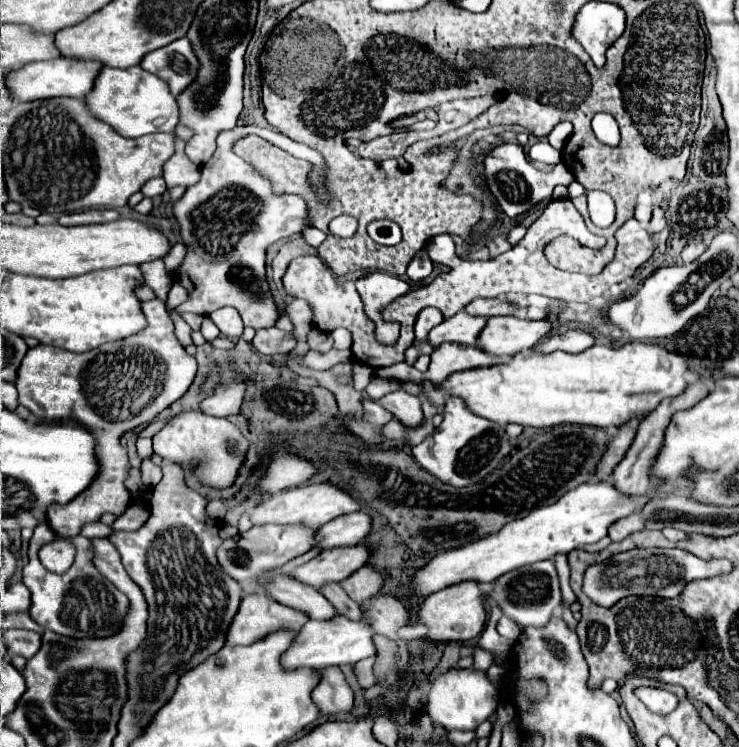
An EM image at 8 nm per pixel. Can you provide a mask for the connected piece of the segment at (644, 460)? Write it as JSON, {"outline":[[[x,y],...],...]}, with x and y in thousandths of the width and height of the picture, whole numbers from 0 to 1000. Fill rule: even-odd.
{"outline":[[[946,510],[946,513],[935,513],[922,529],[916,529],[916,531],[911,531],[911,534],[897,534],[897,537],[889,542],[889,548],[881,550],[881,553],[870,561],[870,566],[862,572],[862,585],[859,585],[857,596],[851,598],[848,609],[843,612],[843,617],[829,628],[829,636],[827,636],[827,639],[829,639],[829,652],[835,652],[835,657],[840,657],[843,663],[862,663],[862,665],[867,665],[867,663],[873,663],[873,660],[878,657],[878,652],[881,652],[878,628],[881,628],[881,622],[884,622],[886,609],[889,609],[892,601],[894,601],[897,580],[900,580],[900,572],[903,572],[905,564],[908,564],[908,556],[911,556],[913,550],[924,550],[924,548],[938,545],[938,542],[946,539],[954,529],[957,529],[954,513],[949,513],[949,510]]]}

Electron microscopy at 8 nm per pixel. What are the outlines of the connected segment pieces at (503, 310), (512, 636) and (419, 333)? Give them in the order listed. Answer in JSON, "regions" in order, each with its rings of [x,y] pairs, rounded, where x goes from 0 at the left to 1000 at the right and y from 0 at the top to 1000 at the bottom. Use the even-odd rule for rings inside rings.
{"regions":[[[[640,400],[635,408],[629,408],[629,419],[667,424],[667,422],[697,422],[700,414],[694,408],[689,408],[683,403],[673,403],[673,400]]],[[[678,826],[678,829],[675,829],[673,845],[675,845],[678,853],[689,855],[691,861],[700,855],[700,850],[705,850],[705,842],[702,842],[697,834],[691,834],[691,829],[686,829],[686,826]]],[[[589,411],[570,414],[570,416],[567,416],[567,424],[564,424],[564,430],[562,430],[562,451],[564,451],[564,454],[575,454],[578,446],[581,446],[589,435],[594,435],[597,430],[599,430],[599,422],[597,422],[597,416],[591,416]]]]}

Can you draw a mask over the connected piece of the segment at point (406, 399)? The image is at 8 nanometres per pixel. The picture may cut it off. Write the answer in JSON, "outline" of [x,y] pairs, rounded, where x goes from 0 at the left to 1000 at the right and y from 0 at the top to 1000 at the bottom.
{"outline":[[[545,521],[516,531],[513,539],[532,556],[532,561],[543,564],[548,572],[567,572],[570,564],[572,564],[572,550],[570,550],[567,531],[553,529]]]}

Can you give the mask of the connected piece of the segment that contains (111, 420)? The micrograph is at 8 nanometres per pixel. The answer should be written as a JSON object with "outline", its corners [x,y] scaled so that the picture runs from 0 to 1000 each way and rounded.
{"outline":[[[210,398],[204,403],[191,406],[191,416],[199,427],[199,438],[185,443],[185,448],[175,448],[169,454],[142,459],[137,465],[129,465],[126,470],[115,473],[96,473],[72,462],[50,462],[37,470],[34,481],[28,485],[28,499],[23,499],[20,518],[26,523],[26,539],[34,542],[53,564],[99,564],[112,569],[118,577],[126,580],[129,585],[129,604],[131,604],[131,620],[134,620],[134,633],[126,641],[123,652],[110,657],[99,671],[91,676],[66,676],[64,681],[64,700],[66,705],[77,714],[77,724],[55,732],[53,748],[61,762],[72,767],[88,767],[101,746],[101,735],[93,727],[93,719],[101,719],[110,708],[112,700],[118,697],[131,697],[139,687],[156,687],[164,689],[172,676],[175,676],[175,657],[169,655],[166,644],[172,636],[172,601],[161,596],[161,588],[166,580],[180,577],[183,572],[202,566],[212,553],[226,548],[234,537],[240,537],[258,515],[264,499],[267,499],[267,486],[264,478],[250,470],[250,465],[240,456],[234,446],[234,427],[229,416],[223,414],[223,406]]]}

